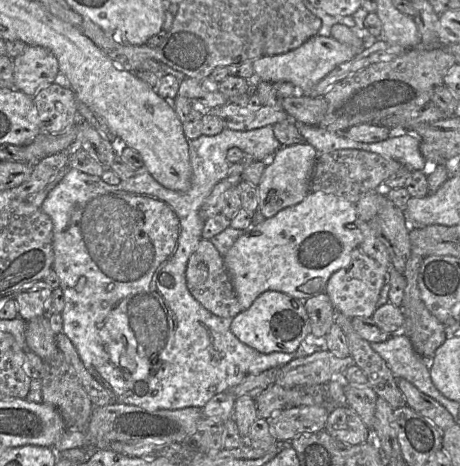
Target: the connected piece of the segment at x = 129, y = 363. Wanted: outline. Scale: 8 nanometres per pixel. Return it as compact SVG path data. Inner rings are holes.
M265 126L249 131L237 131L224 128L217 135L202 134L197 139L188 140L189 158L192 168L191 188L186 192L177 192L160 185L145 168L137 169L137 174L127 180L121 180L118 185L105 183L101 176L89 175L71 168L57 185L49 192L41 209L51 218L53 223L54 260L52 269L60 279L60 287L64 294L64 308L60 313L63 319L63 332L75 346L77 353L87 370L93 377L115 397L117 403L136 405L148 411L160 409L182 409L186 407L202 408L214 395L226 391L242 382L247 376L258 375L271 368L281 368L298 357L305 357L322 349L322 340L309 340L294 353L273 352L263 354L240 342L231 332L232 318L223 318L205 310L189 293L186 286L185 271L187 262L202 239L204 222L199 216L199 210L213 187L228 176L230 163L227 151L236 147L252 157L263 161L271 157L281 147L273 132L273 126Z

